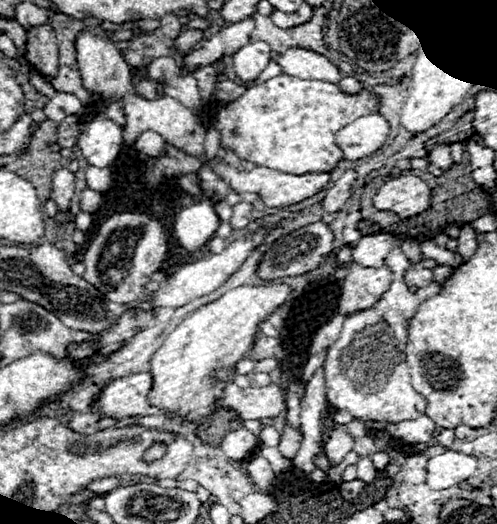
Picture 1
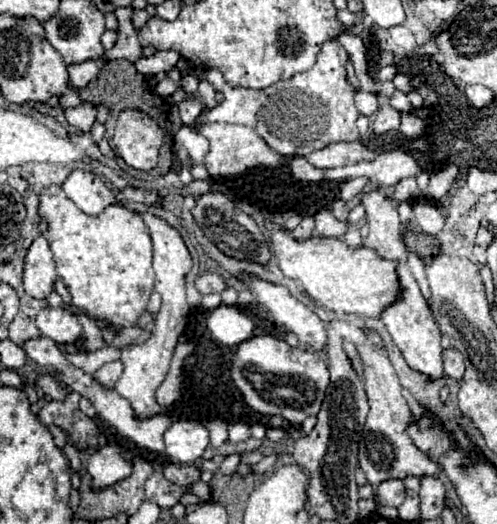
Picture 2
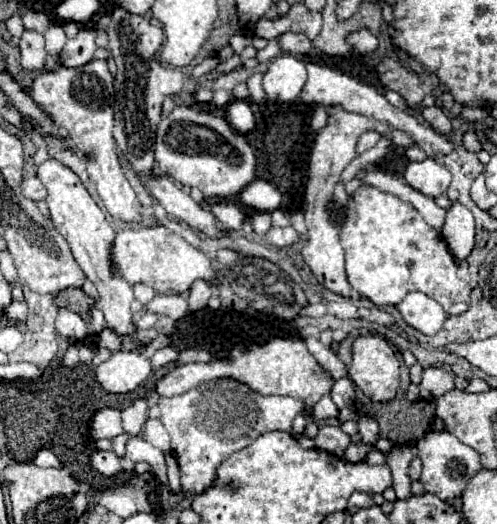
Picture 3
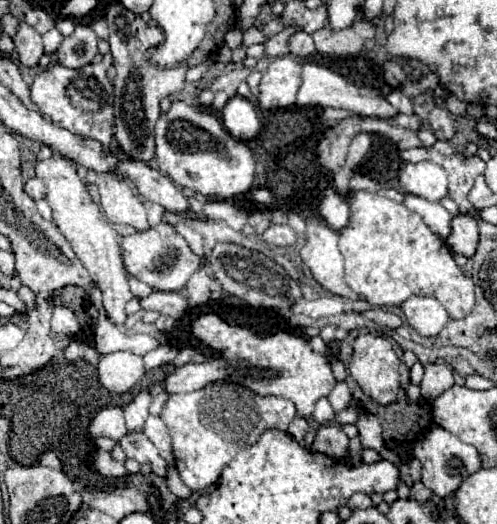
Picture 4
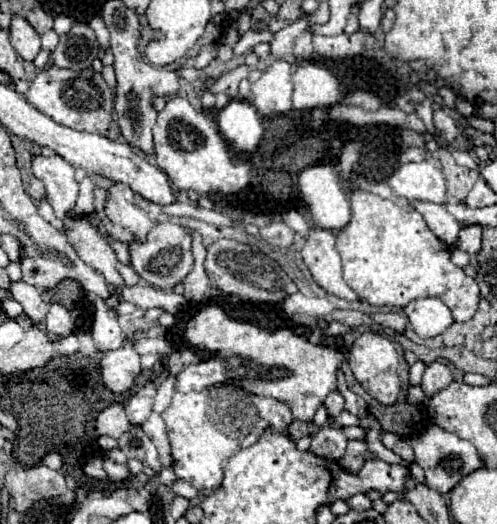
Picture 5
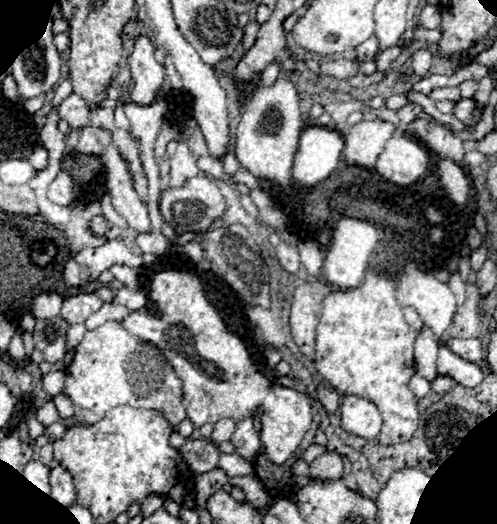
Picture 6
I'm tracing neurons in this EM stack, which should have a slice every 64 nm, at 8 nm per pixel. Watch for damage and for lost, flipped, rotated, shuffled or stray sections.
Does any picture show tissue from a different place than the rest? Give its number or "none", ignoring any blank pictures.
none

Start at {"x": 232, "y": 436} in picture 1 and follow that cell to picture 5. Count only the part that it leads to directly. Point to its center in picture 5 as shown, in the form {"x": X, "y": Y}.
{"x": 59, "y": 321}

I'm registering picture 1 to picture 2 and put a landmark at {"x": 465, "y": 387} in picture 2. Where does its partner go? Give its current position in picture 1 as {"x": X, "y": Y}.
{"x": 60, "y": 426}

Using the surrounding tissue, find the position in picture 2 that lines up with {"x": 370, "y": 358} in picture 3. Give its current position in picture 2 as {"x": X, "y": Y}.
{"x": 140, "y": 151}

